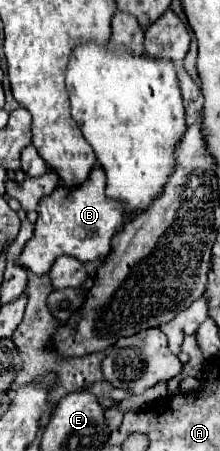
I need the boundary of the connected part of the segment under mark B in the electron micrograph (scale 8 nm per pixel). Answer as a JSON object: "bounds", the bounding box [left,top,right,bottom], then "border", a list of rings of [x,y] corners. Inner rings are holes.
{"bounds":[17,167,125,273],"border":[[[101,167],[93,169],[89,179],[77,187],[59,185],[49,197],[43,197],[37,205],[37,221],[33,237],[25,243],[21,255],[17,257],[17,265],[35,273],[49,273],[53,261],[61,255],[69,255],[79,259],[81,263],[89,263],[95,259],[103,259],[109,255],[111,237],[123,227],[125,213],[121,203],[105,197],[105,171]]]}

